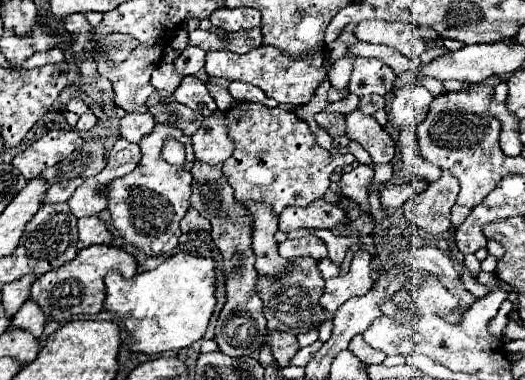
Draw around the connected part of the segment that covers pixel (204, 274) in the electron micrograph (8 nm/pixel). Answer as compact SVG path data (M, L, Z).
M180 252L164 260L158 268L140 272L130 280L124 280L118 272L110 272L104 282L104 308L114 312L124 322L124 328L130 334L128 348L148 356L168 350L182 350L200 340L216 306L214 260L196 258L186 252Z

